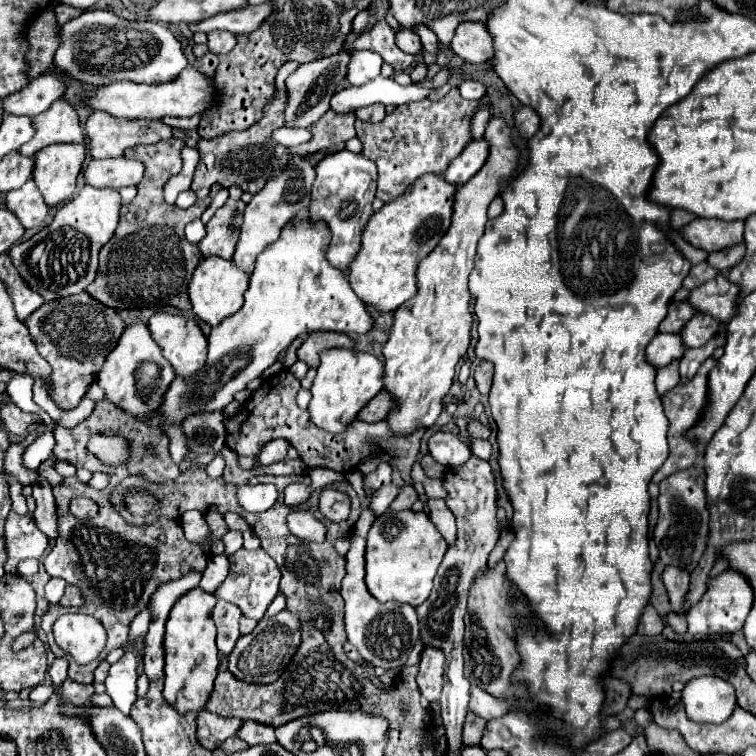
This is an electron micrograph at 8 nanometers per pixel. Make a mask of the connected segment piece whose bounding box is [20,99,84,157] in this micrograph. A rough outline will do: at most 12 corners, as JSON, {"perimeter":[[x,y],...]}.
{"perimeter":[[64,99],[34,117],[32,157],[54,143],[84,143],[78,113]]}

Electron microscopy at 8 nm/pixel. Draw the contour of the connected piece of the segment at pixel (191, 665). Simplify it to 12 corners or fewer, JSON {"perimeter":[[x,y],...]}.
{"perimeter":[[196,587],[166,621],[164,697],[198,715],[220,665],[216,597]]}

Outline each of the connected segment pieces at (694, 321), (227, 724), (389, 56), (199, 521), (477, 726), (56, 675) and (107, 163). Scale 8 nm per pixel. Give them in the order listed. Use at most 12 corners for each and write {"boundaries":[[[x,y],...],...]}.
{"boundaries":[[[696,313],[680,331],[686,347],[702,347],[722,327]],[[198,715],[198,743],[218,749],[236,735],[242,719]],[[378,19],[362,31],[354,49],[378,53],[396,73],[408,71],[414,55],[396,47],[396,31]],[[186,511],[180,525],[186,539],[210,543],[208,527],[200,511]],[[466,715],[461,749],[466,743],[480,741],[486,719]],[[56,657],[48,669],[54,689],[66,679],[68,661]],[[92,159],[84,179],[92,187],[138,185],[144,163]]]}

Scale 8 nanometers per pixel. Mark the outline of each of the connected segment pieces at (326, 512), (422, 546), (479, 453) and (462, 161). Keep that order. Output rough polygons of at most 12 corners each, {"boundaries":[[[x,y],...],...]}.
{"boundaries":[[[326,487],[320,495],[320,513],[328,521],[350,515],[350,497]],[[426,513],[380,515],[368,591],[418,607],[448,545]],[[476,439],[471,452],[488,461],[492,455],[489,441]],[[470,141],[444,179],[456,185],[474,177],[488,159],[490,143]]]}

